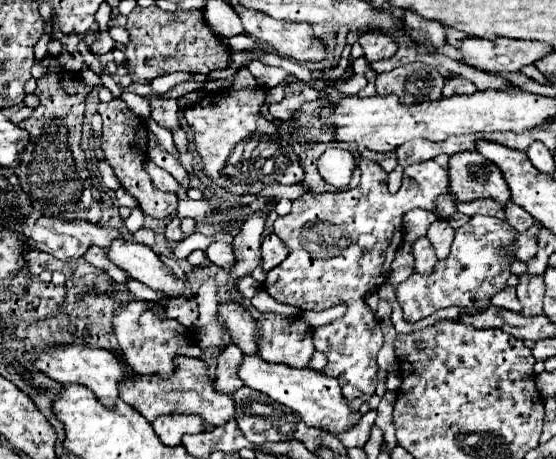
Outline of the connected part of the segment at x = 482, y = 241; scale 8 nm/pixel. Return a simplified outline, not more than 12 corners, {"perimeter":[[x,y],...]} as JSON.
{"perimeter":[[472,216],[434,274],[396,286],[404,320],[488,308],[506,288],[516,230]]}

